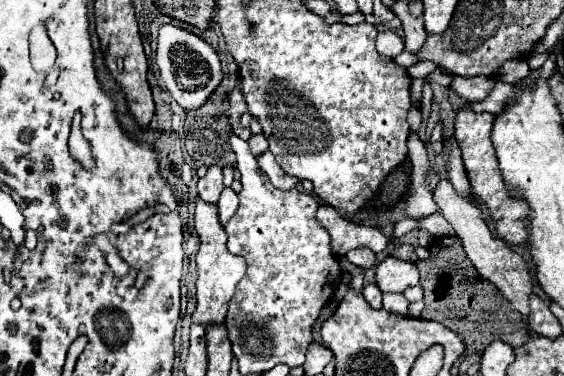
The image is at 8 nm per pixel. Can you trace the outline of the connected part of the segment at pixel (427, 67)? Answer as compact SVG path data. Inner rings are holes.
M418 62L418 64L414 64L414 66L410 66L408 68L408 72L410 72L410 76L412 78L420 78L420 80L424 80L430 72L434 72L438 66L434 64L434 62Z

